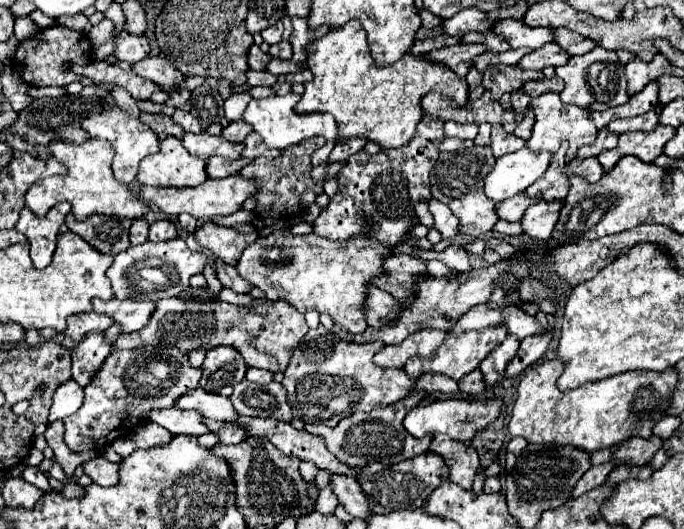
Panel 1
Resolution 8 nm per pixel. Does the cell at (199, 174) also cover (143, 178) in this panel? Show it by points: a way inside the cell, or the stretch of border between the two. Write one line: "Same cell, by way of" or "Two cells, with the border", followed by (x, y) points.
Same cell, by way of (175, 176)

